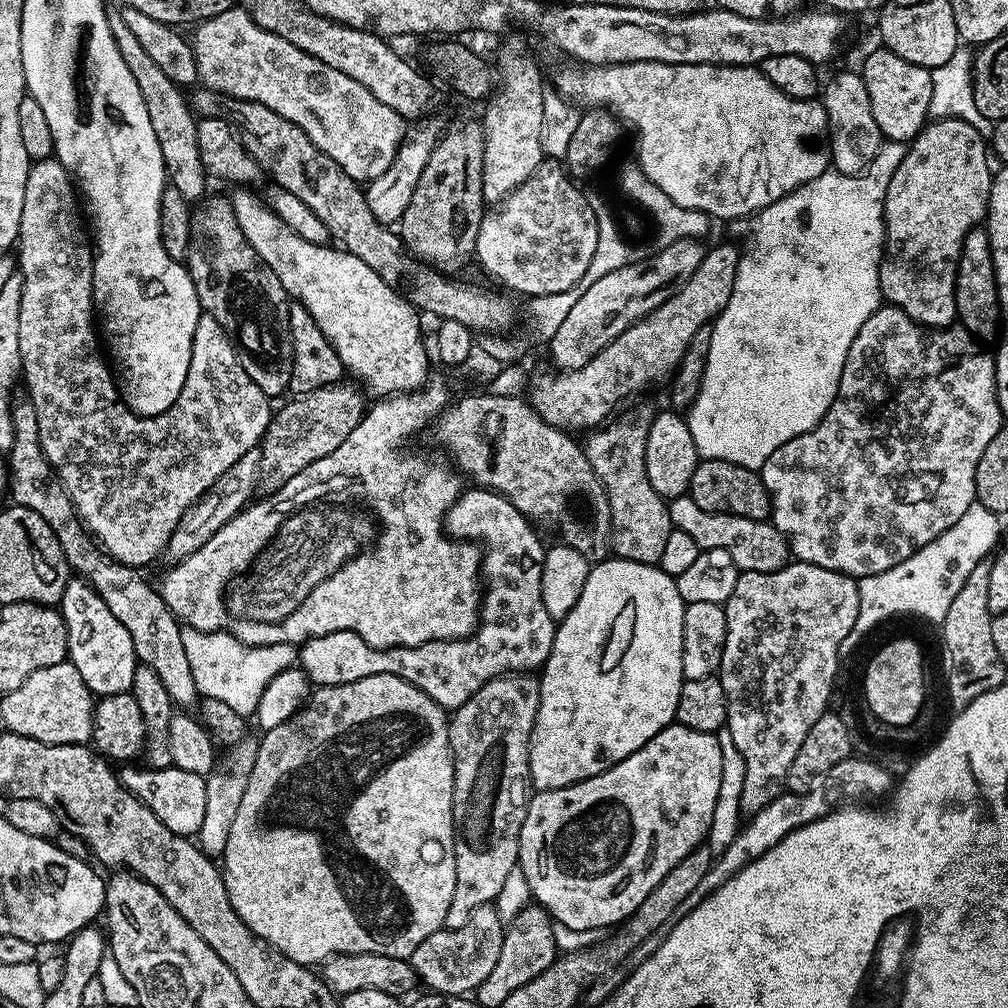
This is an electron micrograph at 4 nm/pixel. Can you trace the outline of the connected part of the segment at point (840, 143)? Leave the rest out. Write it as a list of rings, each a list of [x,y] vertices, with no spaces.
[[[859,71],[840,72],[827,77],[822,88],[822,103],[828,119],[830,164],[835,171],[847,176],[859,176],[878,154],[882,137],[878,122],[874,122],[874,110],[870,110],[870,94],[866,94],[866,82]]]

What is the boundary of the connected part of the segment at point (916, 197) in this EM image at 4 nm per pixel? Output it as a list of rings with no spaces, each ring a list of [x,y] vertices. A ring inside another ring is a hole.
[[[933,119],[924,125],[924,129],[915,136],[907,145],[902,166],[894,170],[894,178],[890,178],[890,186],[886,190],[886,202],[884,203],[884,256],[880,259],[880,294],[891,307],[901,308],[911,320],[924,325],[925,328],[947,328],[957,323],[956,318],[956,275],[958,264],[962,254],[962,246],[966,234],[970,234],[972,228],[979,228],[985,223],[988,215],[988,199],[992,193],[994,173],[988,165],[990,155],[989,145],[985,137],[970,122],[965,120],[938,120]]]

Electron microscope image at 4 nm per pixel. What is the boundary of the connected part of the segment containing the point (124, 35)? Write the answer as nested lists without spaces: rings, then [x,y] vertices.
[[[119,10],[109,11],[108,21],[110,34],[114,34],[114,46],[118,46],[118,54],[122,54],[122,62],[126,62],[130,74],[134,74],[134,82],[138,82],[138,90],[142,93],[142,102],[146,102],[146,114],[150,114],[150,126],[154,126],[154,138],[158,138],[158,147],[162,150],[167,183],[180,191],[182,198],[189,202],[203,201],[209,191],[210,177],[204,171],[198,150],[197,117],[185,89],[170,82],[164,71],[146,55],[146,49],[134,39],[134,33],[126,27]]]

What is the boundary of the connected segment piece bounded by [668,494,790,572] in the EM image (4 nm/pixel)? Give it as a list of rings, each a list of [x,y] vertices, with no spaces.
[[[687,494],[674,498],[668,504],[668,513],[672,519],[673,529],[690,534],[701,550],[706,548],[726,550],[730,558],[734,558],[741,572],[773,572],[789,563],[788,537],[781,534],[775,524],[768,520],[751,520],[734,514],[707,512]]]

